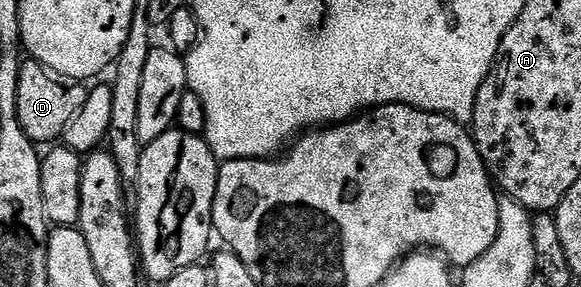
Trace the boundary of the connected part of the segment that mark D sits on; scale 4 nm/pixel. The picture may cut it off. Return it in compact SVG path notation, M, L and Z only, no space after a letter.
M25 58L18 73L18 121L33 143L52 145L63 136L66 125L82 113L89 88L80 81L65 81L44 68L36 59Z

